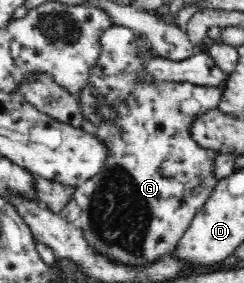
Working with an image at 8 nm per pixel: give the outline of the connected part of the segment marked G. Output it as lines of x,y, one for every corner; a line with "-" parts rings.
118,25
111,26
101,34
100,58
78,97
83,116
81,129
97,136
107,146
109,155
102,170
77,185
73,194
74,201
81,209
77,225
90,246
128,266
150,264
162,254
175,250
191,219
204,207
210,192
214,190
217,183
212,175
214,151
195,143
188,133
188,126
198,114
217,108
228,78
228,74
225,74
224,84
220,86
140,81
141,73
150,59
138,57
136,35
133,29

